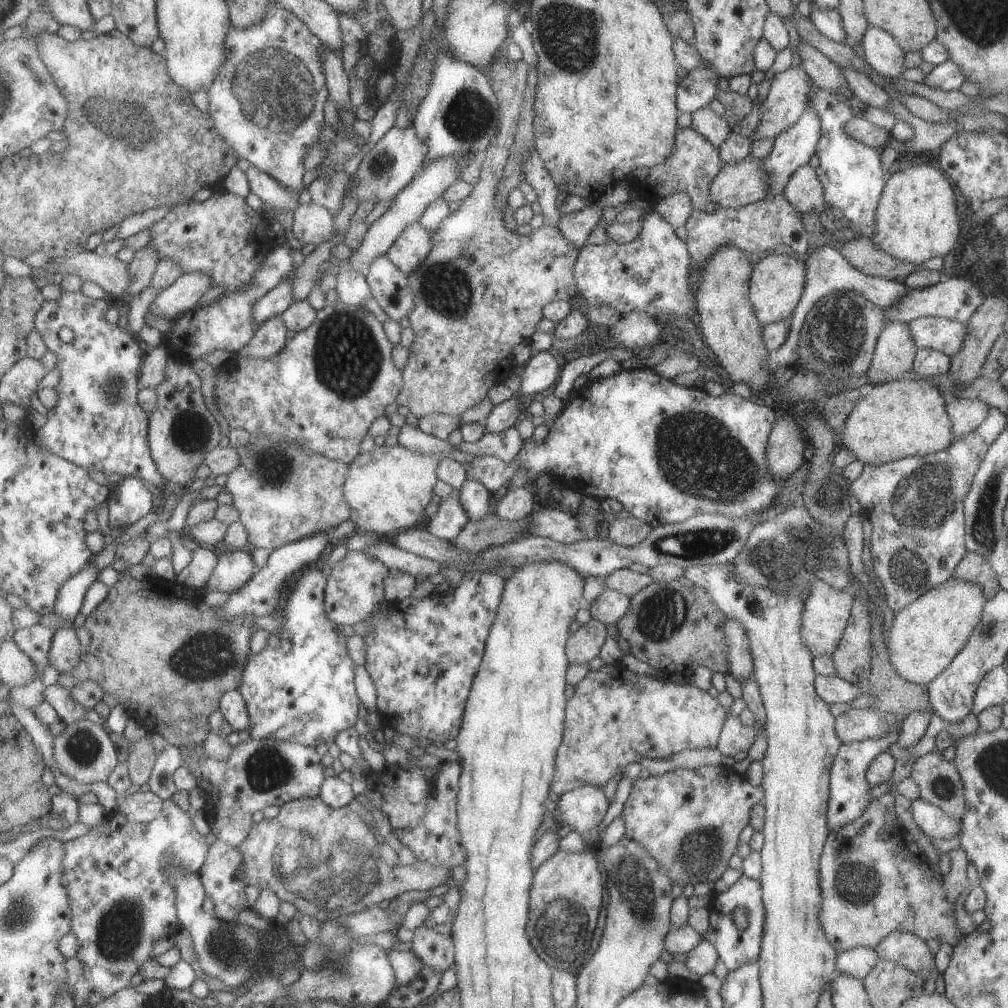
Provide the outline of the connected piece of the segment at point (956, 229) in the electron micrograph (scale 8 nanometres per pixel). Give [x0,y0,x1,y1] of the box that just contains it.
[873,164,960,265]

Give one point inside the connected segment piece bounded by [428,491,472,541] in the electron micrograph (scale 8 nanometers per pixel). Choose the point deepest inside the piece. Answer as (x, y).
(452, 519)

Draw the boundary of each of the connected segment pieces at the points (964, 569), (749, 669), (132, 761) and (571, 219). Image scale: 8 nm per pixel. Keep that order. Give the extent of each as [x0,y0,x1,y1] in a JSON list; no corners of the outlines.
[[953,551,999,599],[725,619,753,681],[129,738,158,786],[559,201,608,249]]

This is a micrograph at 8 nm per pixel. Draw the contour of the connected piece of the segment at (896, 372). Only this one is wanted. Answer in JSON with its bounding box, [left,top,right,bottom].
[864,321,918,385]

